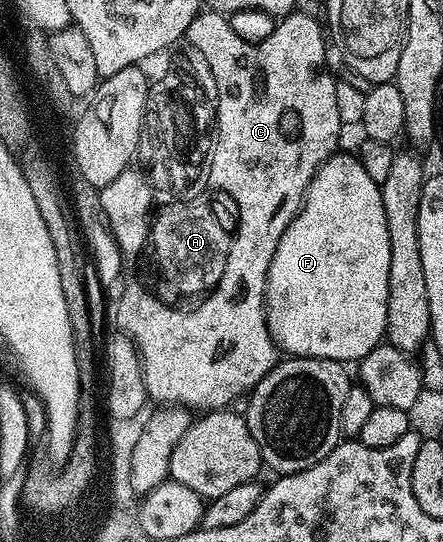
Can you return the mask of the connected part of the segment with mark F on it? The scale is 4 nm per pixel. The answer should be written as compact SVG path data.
M344 150L324 160L321 169L310 182L305 191L305 201L297 216L283 230L283 238L279 238L279 246L275 246L275 258L271 258L269 267L269 282L265 293L265 307L269 322L269 332L273 335L273 343L282 353L290 357L314 356L324 360L339 360L342 362L359 362L377 344L382 343L387 326L387 278L391 274L391 242L387 239L387 214L383 214L383 198L381 186L372 180L363 170L360 159L356 155L348 156Z

